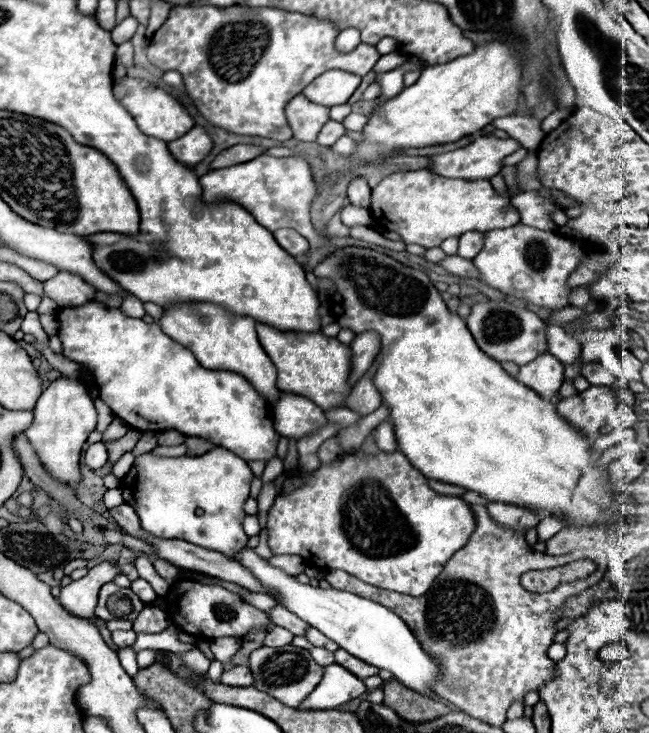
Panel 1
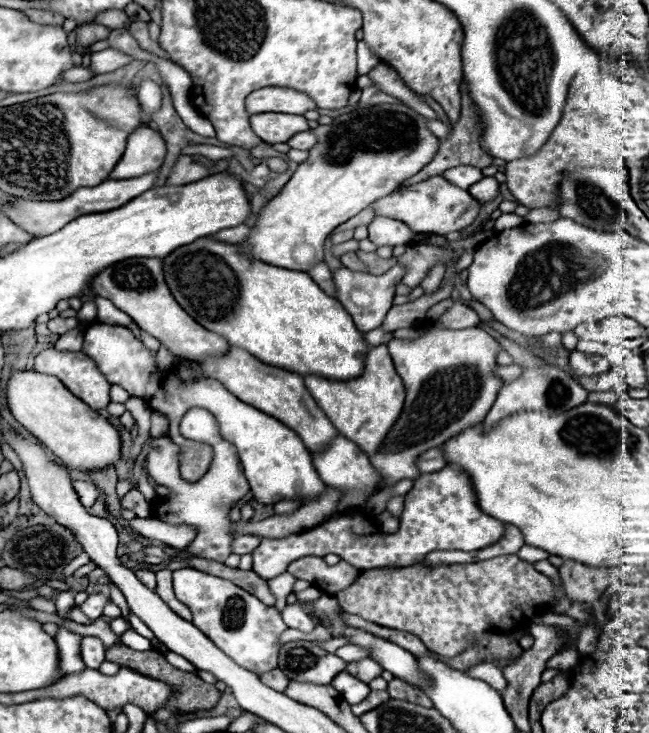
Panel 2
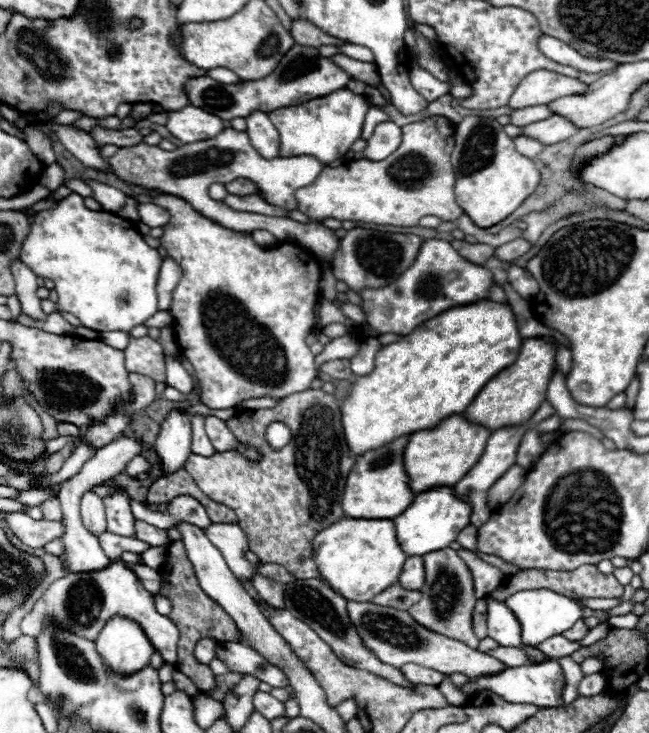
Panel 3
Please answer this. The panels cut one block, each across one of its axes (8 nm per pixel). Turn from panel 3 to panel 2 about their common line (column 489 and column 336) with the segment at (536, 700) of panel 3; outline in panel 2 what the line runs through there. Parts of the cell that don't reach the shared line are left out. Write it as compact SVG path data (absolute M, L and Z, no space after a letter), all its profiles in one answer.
M340 672L334 680L332 686L340 692L340 696L348 702L348 704L360 704L368 694L370 688L366 682L360 682L358 678L352 678L348 672Z

